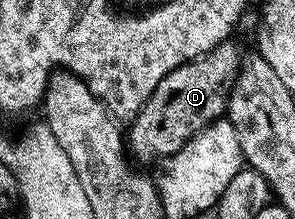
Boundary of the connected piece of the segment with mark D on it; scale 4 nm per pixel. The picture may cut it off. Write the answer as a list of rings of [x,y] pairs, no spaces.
[[[229,39],[218,43],[218,47],[209,53],[203,53],[170,71],[170,75],[166,75],[166,79],[154,87],[150,99],[146,99],[126,129],[126,145],[133,158],[136,156],[144,165],[151,161],[163,162],[208,125],[225,116],[228,96],[232,94],[242,68],[242,52],[234,42]]]

